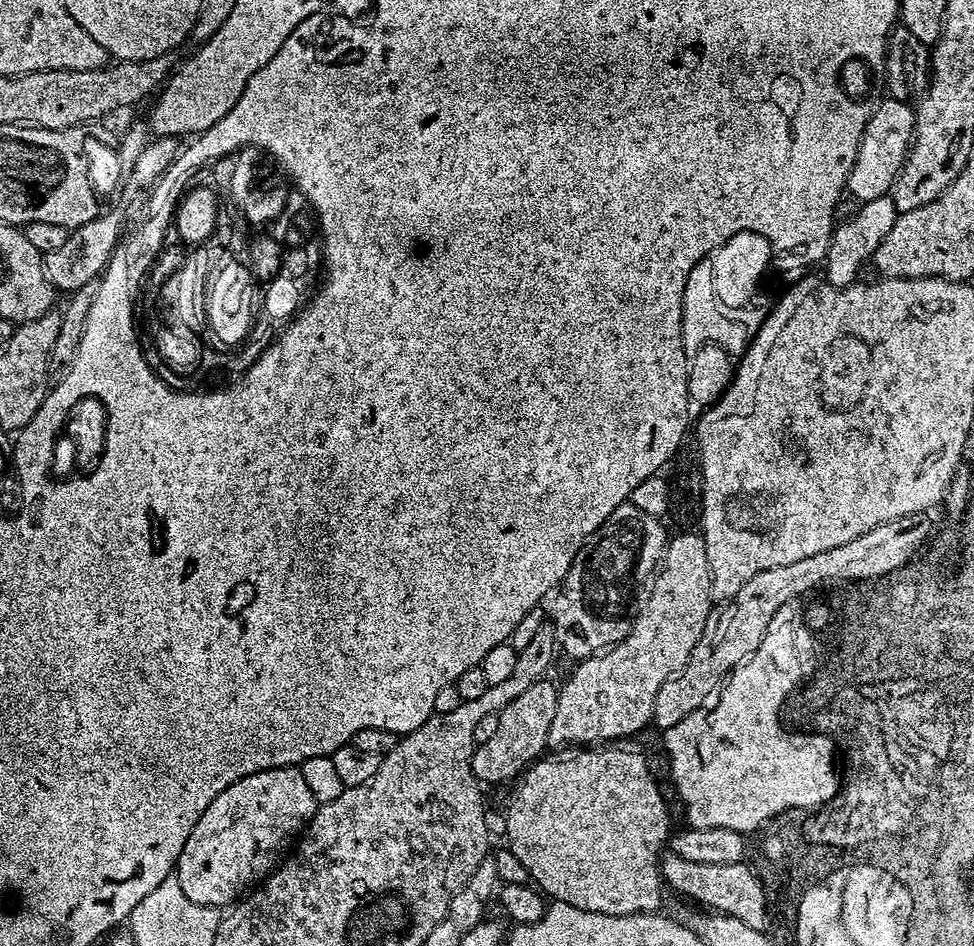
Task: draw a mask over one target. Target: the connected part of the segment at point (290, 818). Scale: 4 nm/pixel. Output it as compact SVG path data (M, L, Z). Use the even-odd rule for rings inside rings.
M296 766L263 768L261 772L243 776L233 784L228 784L226 790L222 790L218 798L206 806L202 818L198 818L190 830L186 844L182 846L182 854L176 860L174 879L182 886L182 894L186 894L190 902L213 906L231 905L253 883L252 879L256 879L256 882L263 881L277 867L281 859L280 851L287 846L288 839L290 844L306 822L312 819L317 807L314 794L310 794L310 786L306 786L300 769Z

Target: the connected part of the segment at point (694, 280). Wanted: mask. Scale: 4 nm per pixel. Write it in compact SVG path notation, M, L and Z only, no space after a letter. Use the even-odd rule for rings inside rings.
M739 231L723 239L721 250L712 252L710 262L708 258L698 262L698 266L692 270L692 274L687 274L686 282L683 288L686 289L686 297L698 296L698 304L712 304L712 294L714 294L714 305L718 306L718 310L725 311L725 308L738 306L746 303L754 294L760 280L771 269L772 259L772 243L769 239L756 231ZM706 268L710 270L710 284L712 288L706 286Z

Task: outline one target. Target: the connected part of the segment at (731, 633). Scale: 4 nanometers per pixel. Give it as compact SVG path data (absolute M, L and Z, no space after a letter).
M882 522L860 537L842 546L834 546L834 550L810 554L810 558L802 558L802 562L790 562L790 566L774 566L774 570L762 570L762 574L754 574L754 578L750 578L750 582L746 582L746 586L742 586L742 590L738 590L732 599L713 607L702 630L702 638L698 638L698 646L694 646L686 666L662 682L662 690L658 690L654 716L658 724L660 720L659 727L669 728L682 722L682 718L691 712L701 711L713 693L723 685L728 673L744 663L753 649L759 646L771 620L781 615L786 598L794 597L795 592L800 592L800 589L806 588L818 577L873 576L879 572L896 570L896 564L900 564L904 556L911 552L914 542L913 527L900 527L904 526L896 522Z

